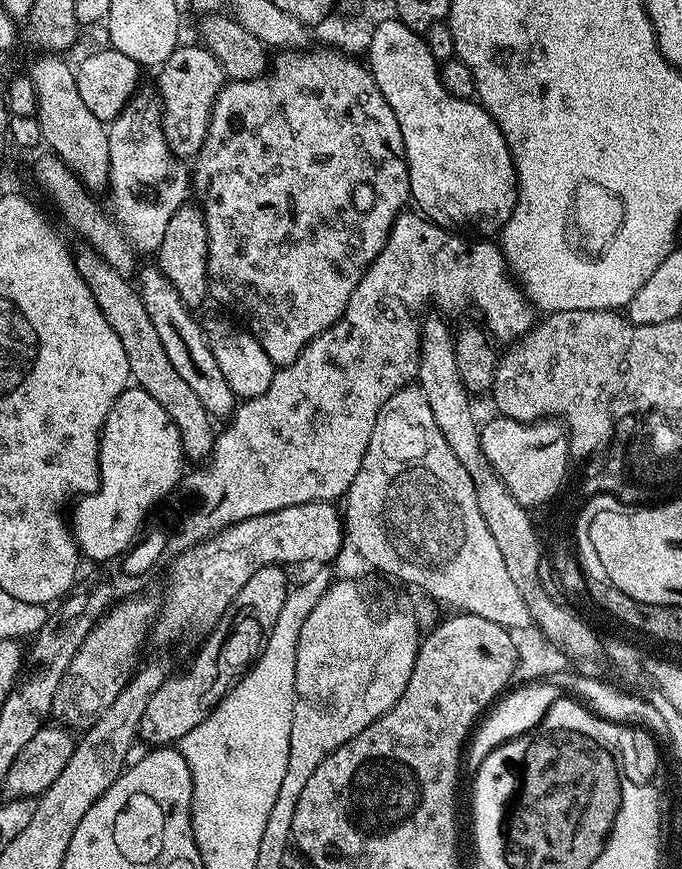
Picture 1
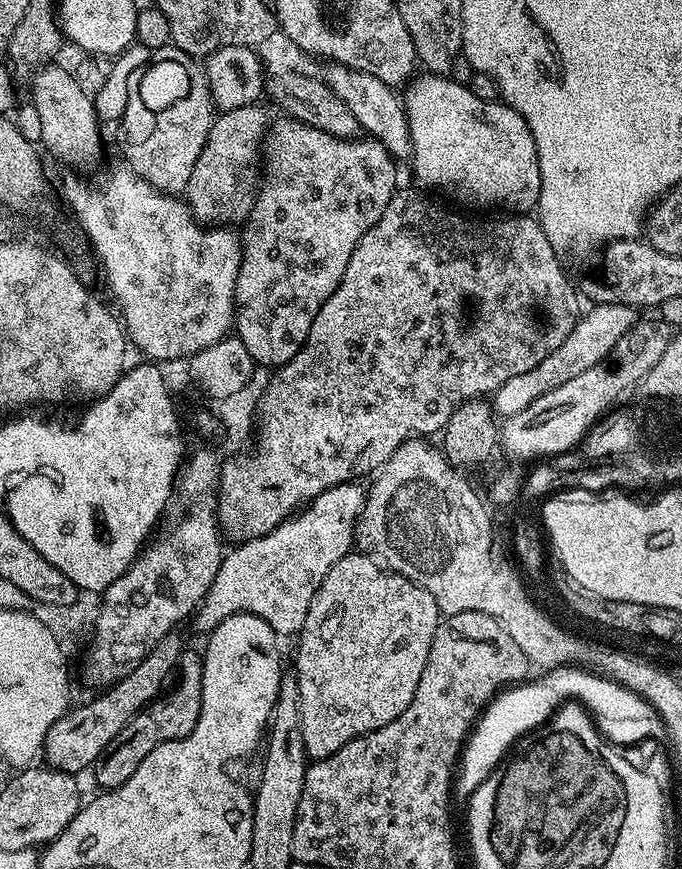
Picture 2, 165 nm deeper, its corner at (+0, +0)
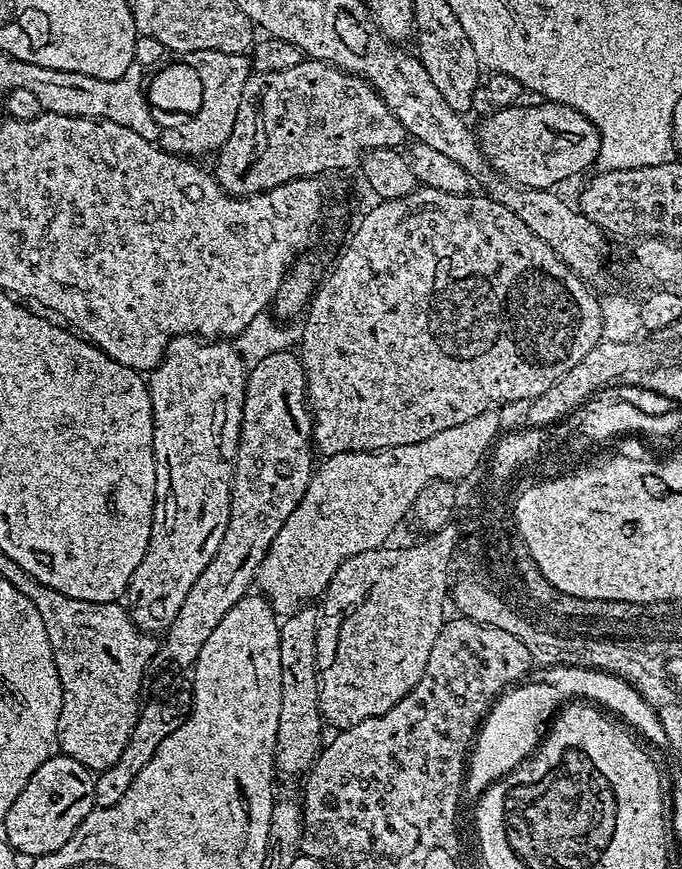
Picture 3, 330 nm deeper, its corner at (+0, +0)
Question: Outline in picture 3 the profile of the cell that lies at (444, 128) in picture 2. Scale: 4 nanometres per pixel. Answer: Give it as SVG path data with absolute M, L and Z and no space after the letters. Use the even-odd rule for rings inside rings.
M551 102L498 108L492 116L479 121L478 139L486 158L512 184L522 188L555 189L555 184L576 176L595 165L600 158L600 135L578 110Z

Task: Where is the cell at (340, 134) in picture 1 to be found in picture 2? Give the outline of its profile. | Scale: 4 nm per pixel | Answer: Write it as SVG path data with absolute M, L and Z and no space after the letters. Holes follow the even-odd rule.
M284 118L281 124L273 123L267 136L264 137L263 151L266 159L262 164L262 179L258 185L256 201L254 202L247 220L242 225L242 243L240 245L240 265L238 266L238 278L236 279L236 311L234 313L234 332L245 344L255 363L279 366L290 362L294 354L306 342L310 326L318 314L318 310L334 294L334 290L342 282L342 274L346 274L346 266L350 262L350 254L354 254L354 246L382 218L382 210L390 202L390 198L397 192L396 168L397 161L378 141L371 138L353 138L351 140L340 140L336 136L326 134L309 124L303 124L295 118Z

